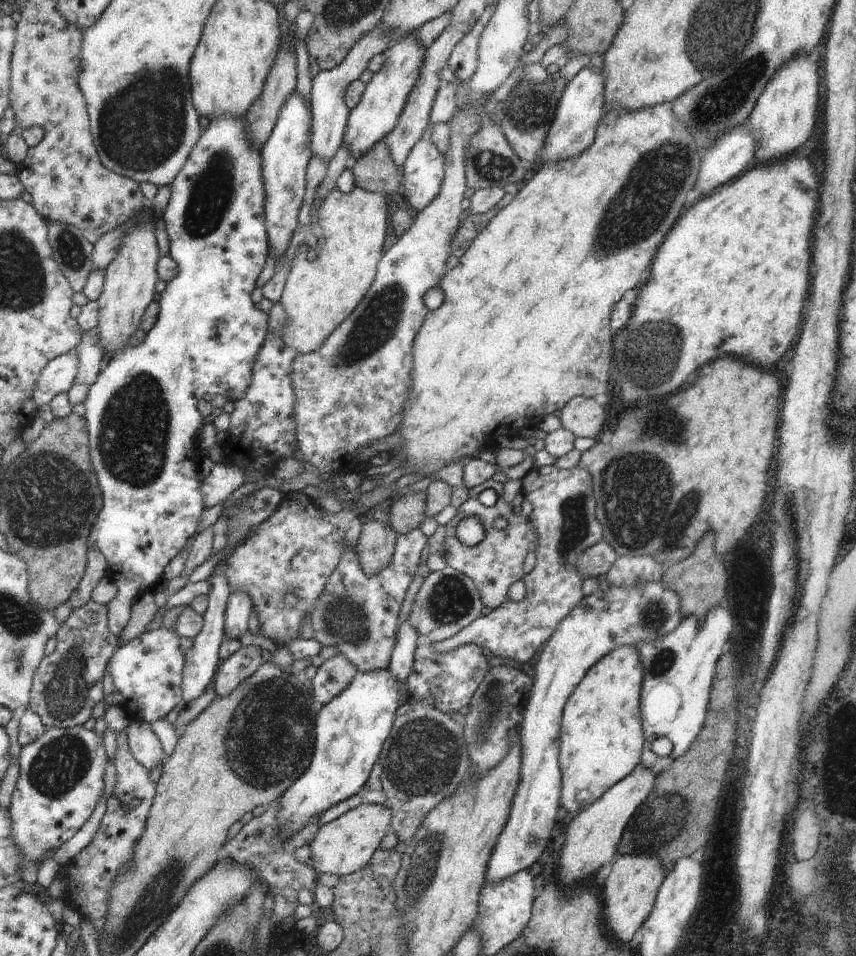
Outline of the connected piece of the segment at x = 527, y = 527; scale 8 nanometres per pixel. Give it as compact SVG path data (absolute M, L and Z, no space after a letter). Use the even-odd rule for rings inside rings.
M493 479L475 486L469 490L469 497L462 506L456 510L455 517L444 526L444 553L447 566L455 568L458 572L468 575L478 589L483 606L488 606L492 610L508 602L508 588L514 582L522 580L525 575L522 570L523 562L528 552L536 548L536 535L531 522L527 517L522 515L518 509L513 509L502 498L503 484ZM486 488L492 488L497 493L497 501L491 507L485 507L478 501L478 495ZM502 516L506 518L507 526L498 530L494 527L494 520ZM466 517L478 517L483 522L485 537L480 544L473 547L464 546L455 535L455 526Z

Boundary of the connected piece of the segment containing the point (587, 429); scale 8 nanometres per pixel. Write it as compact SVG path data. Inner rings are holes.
M574 397L561 410L562 427L575 437L598 439L600 432L606 429L608 408L603 400Z

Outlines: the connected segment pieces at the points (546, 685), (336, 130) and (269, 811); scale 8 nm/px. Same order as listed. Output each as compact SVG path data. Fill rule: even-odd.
M662 581L644 583L630 588L609 586L607 590L598 589L590 596L584 597L551 634L548 642L544 644L544 654L538 653L536 680L529 690L524 718L518 732L521 741L521 769L518 788L512 801L508 820L488 859L484 884L500 883L510 875L528 870L532 864L540 860L544 849L550 846L552 830L556 826L556 818L561 810L559 804L562 786L561 768L559 767L561 718L566 701L575 686L578 686L591 666L594 666L615 648L635 647L648 641L655 641L673 631L683 620L679 608L679 596L668 589Z
M379 24L366 33L350 50L348 56L336 68L327 71L314 70L312 86L312 132L311 151L313 156L329 162L334 158L336 152L342 145L342 137L349 117L349 108L346 106L344 93L348 85L360 78L367 68L370 59L377 54L383 53L394 39L392 33L384 31Z
M276 801L270 804L260 816L254 817L246 824L243 824L234 838L223 842L221 855L227 855L234 862L248 863L256 867L269 891L275 892L282 888L292 888L292 890L296 891L308 888L308 890L313 891L318 884L318 872L308 865L297 862L294 859L293 852L295 848L313 841L319 829L318 817L312 819L300 832L291 835L290 839L282 839L281 831L277 824L278 809L279 802Z

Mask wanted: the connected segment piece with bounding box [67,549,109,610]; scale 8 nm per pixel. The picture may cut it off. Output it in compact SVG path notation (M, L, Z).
M90 549L87 554L87 563L84 574L76 587L74 594L70 595L67 603L71 608L77 609L83 607L90 601L92 590L98 586L98 582L108 575L107 562L100 551Z

